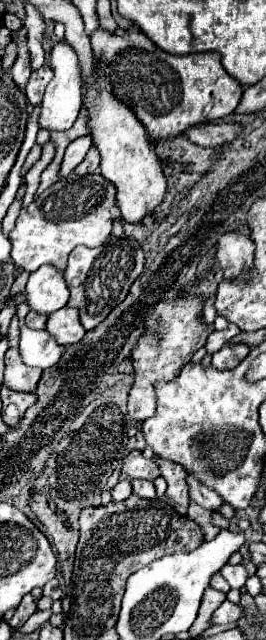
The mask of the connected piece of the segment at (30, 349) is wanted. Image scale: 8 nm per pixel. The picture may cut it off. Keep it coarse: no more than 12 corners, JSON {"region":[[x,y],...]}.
{"region":[[27,303],[17,306],[19,352],[27,366],[53,368],[65,354],[47,330],[25,325]]}

